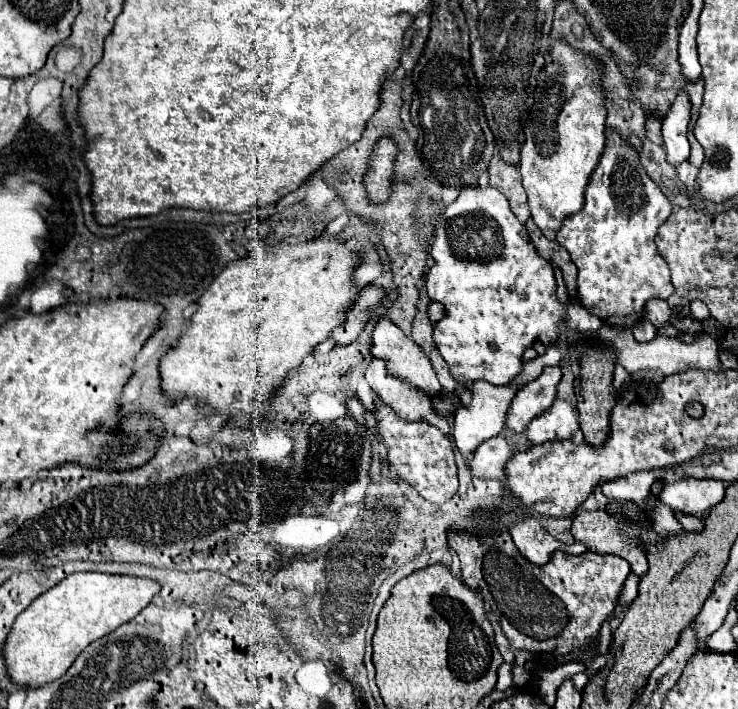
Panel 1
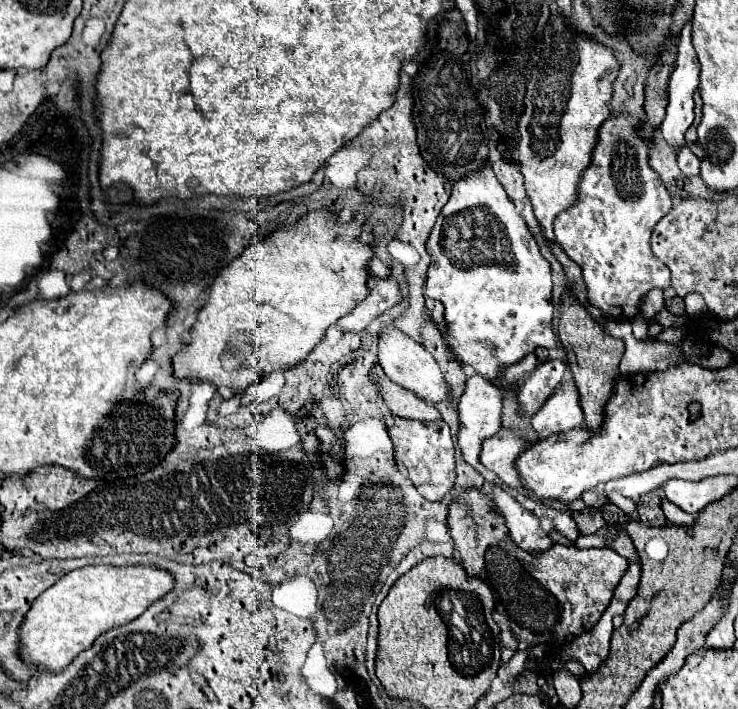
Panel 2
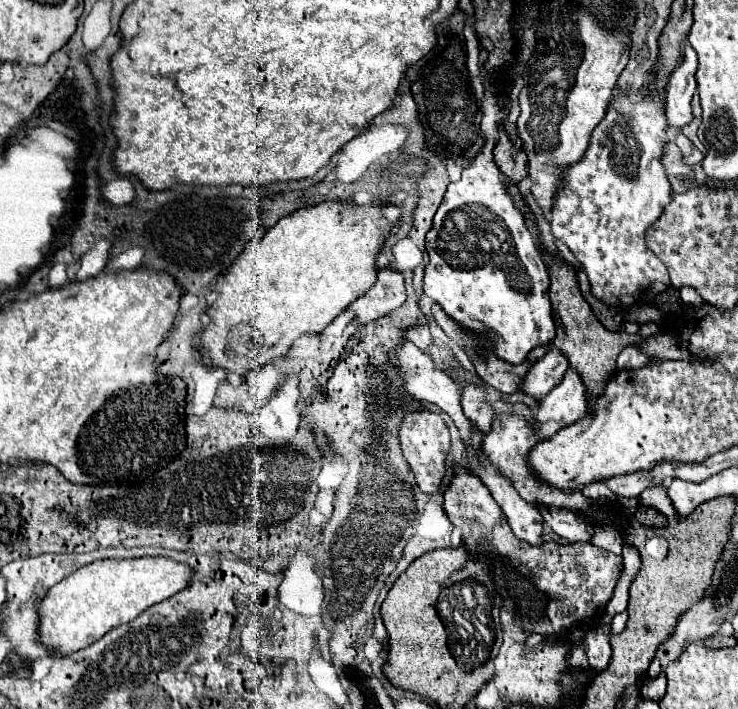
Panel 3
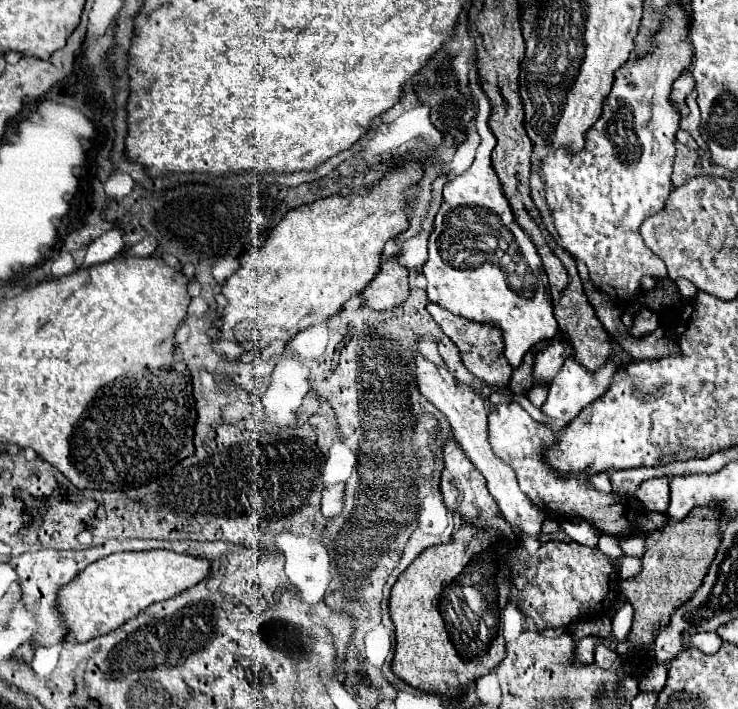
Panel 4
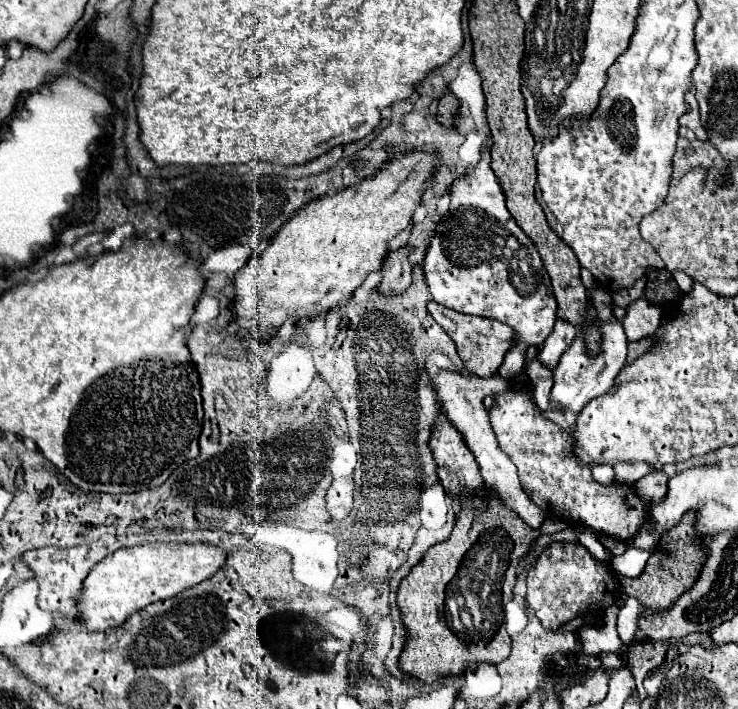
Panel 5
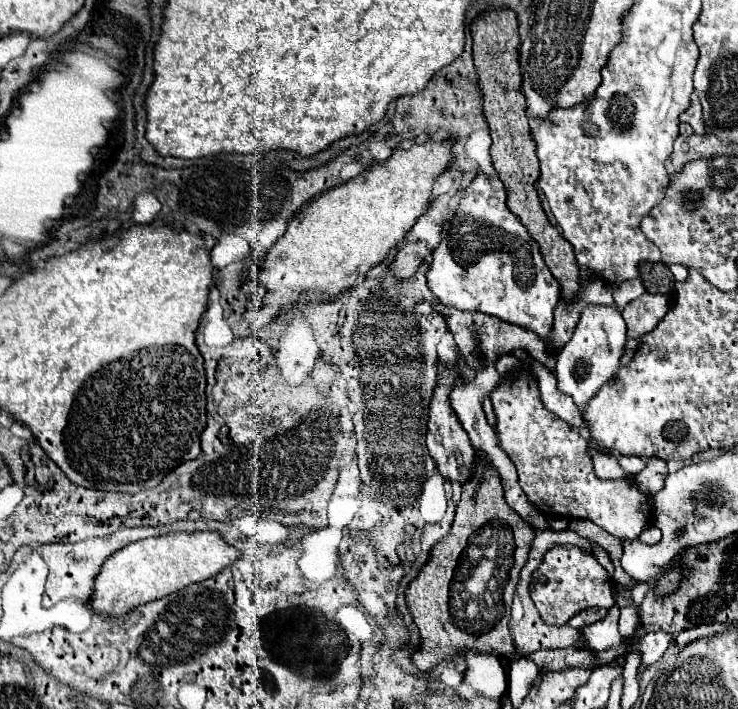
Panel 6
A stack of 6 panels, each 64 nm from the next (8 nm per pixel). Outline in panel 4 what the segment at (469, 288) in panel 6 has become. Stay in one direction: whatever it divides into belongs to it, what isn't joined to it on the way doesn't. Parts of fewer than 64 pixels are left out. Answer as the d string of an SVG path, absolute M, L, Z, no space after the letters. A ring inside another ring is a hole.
M475 61L469 79L478 103L476 128L482 138L472 166L444 186L444 202L434 218L434 230L428 240L428 260L424 276L428 280L428 300L466 320L490 324L502 332L504 358L512 368L522 364L524 354L558 334L548 292L548 276L530 236L514 220L512 208L504 196L502 184L492 168L490 152L496 138L488 126L490 101L481 88Z

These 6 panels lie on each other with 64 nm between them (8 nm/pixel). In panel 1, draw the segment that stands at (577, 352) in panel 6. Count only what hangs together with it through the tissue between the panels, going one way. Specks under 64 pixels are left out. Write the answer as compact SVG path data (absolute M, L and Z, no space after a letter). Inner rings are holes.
M556 398L554 406L548 412L540 414L528 424L526 436L530 446L538 446L548 440L552 442L572 438L572 432L578 428L578 412L574 410L574 406L562 398Z

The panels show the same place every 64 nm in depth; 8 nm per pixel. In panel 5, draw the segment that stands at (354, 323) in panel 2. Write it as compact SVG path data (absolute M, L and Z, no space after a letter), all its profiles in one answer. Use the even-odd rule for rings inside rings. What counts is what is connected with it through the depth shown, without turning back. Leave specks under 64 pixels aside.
M402 246L396 252L388 254L384 264L382 264L382 278L378 284L378 294L382 296L396 296L398 292L406 292L406 288L410 286L412 278L412 264L408 262L408 254L410 248Z

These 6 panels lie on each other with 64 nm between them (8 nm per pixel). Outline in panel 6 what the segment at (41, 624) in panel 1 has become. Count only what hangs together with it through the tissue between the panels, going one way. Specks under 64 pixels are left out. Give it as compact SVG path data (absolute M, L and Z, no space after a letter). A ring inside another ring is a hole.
M216 532L166 534L158 538L138 540L114 552L110 560L102 564L102 572L98 572L94 580L94 590L90 594L90 608L98 618L120 618L132 608L170 596L172 592L178 592L194 582L216 576L238 556L240 552L228 546Z

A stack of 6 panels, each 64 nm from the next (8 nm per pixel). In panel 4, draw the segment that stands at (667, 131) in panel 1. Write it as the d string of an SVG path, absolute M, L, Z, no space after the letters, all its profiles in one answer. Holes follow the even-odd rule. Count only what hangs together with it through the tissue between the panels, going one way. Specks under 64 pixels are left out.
M686 70L686 72L682 74L682 78L678 78L678 80L674 82L672 96L670 96L674 108L678 110L680 116L686 114L686 112L684 112L684 108L686 108L686 96L688 96L692 90L694 90L694 78L692 78L690 70Z

